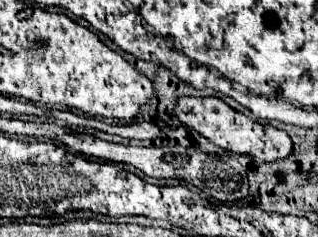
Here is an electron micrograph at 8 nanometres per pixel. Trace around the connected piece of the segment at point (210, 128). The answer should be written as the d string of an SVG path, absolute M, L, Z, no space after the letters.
M180 96L174 106L174 116L188 128L200 132L204 138L214 142L216 146L234 152L234 154L250 154L256 160L272 162L286 158L292 152L290 136L284 130L274 128L272 124L260 124L250 120L246 114L236 112L218 96Z

